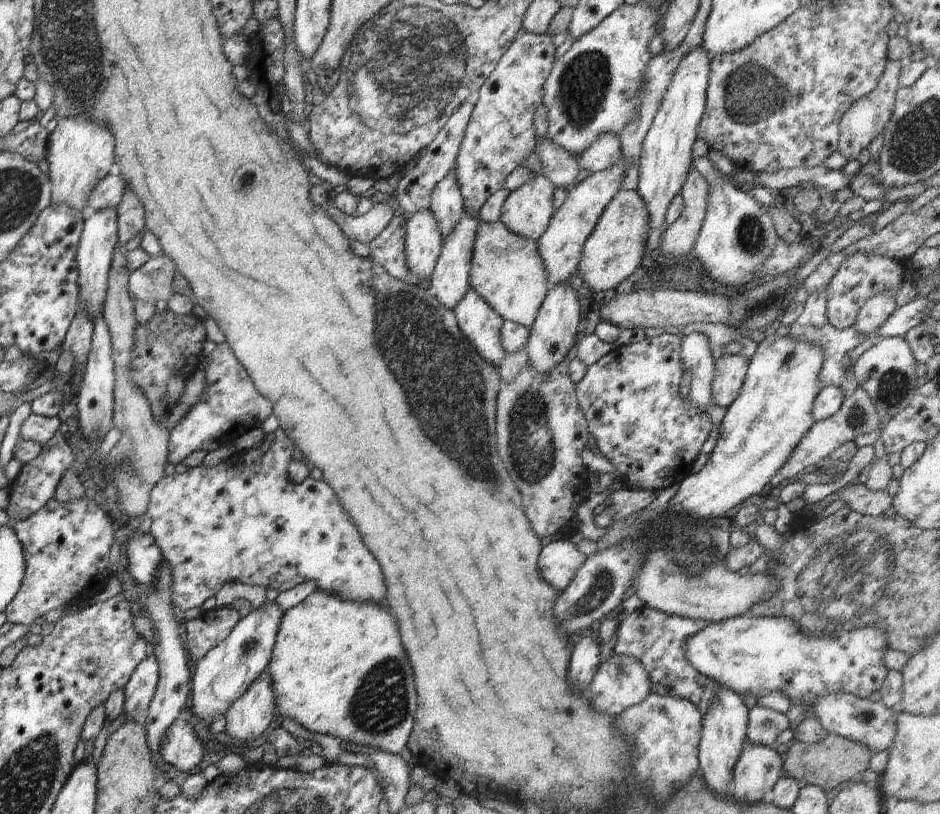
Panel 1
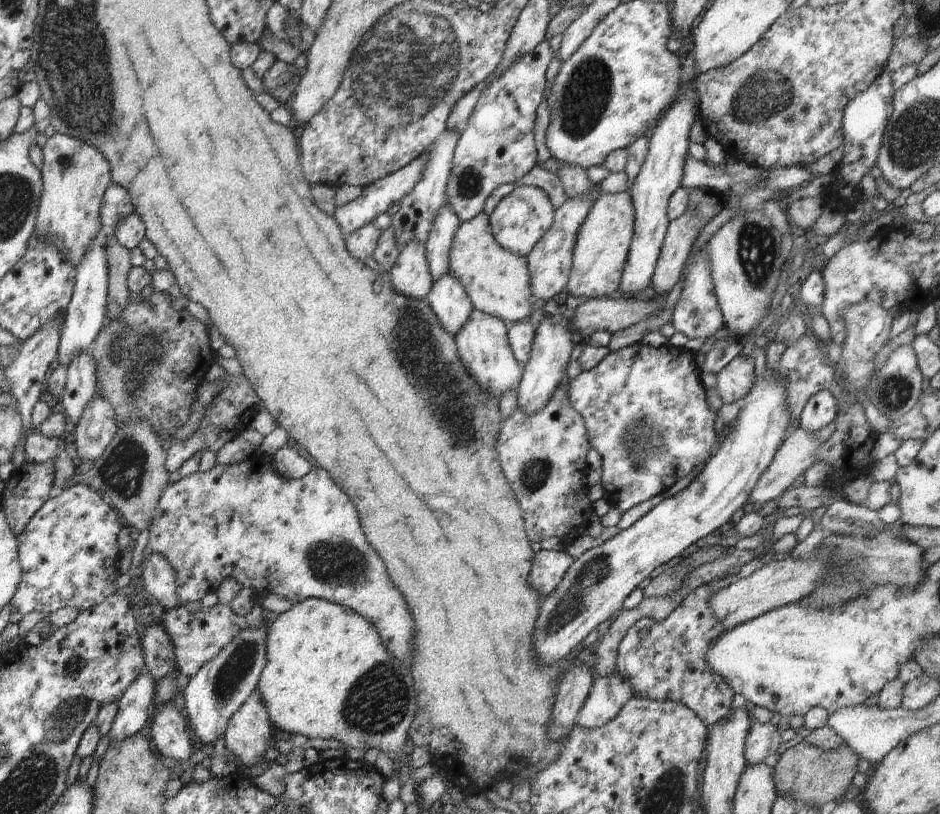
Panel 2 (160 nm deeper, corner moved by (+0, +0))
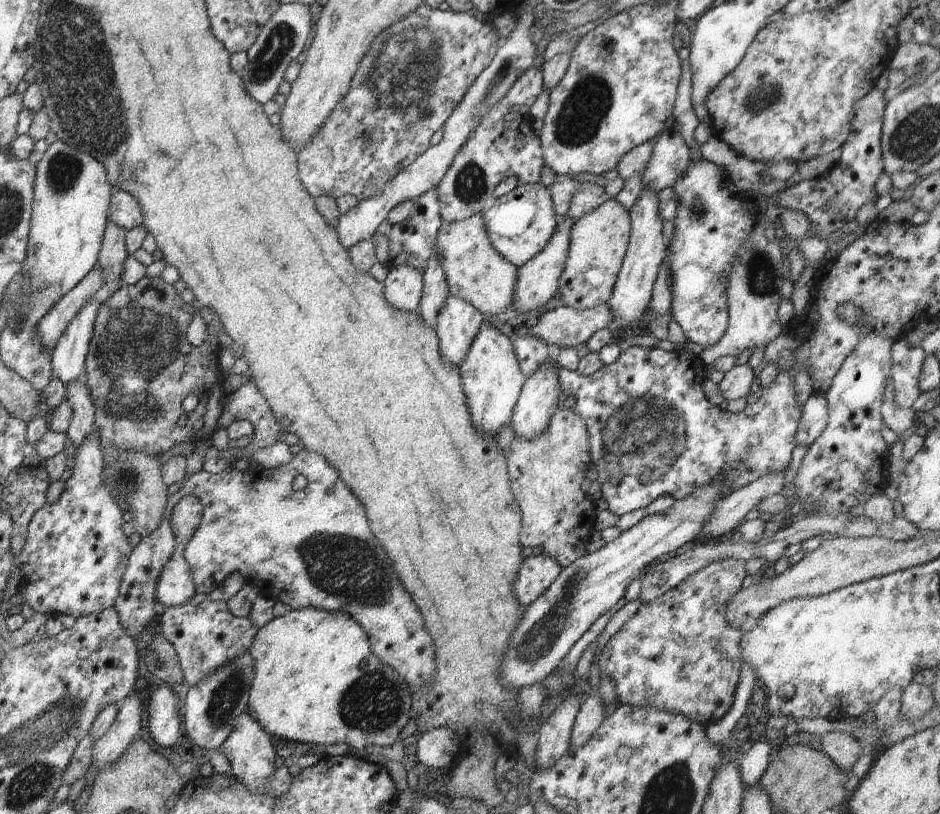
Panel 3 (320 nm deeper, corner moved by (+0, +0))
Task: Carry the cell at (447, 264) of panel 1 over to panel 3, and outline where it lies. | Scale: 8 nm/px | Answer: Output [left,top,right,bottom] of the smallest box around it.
[435,294,484,367]

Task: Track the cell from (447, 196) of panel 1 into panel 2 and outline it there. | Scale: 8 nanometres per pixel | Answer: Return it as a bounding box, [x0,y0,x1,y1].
[425,205,462,282]

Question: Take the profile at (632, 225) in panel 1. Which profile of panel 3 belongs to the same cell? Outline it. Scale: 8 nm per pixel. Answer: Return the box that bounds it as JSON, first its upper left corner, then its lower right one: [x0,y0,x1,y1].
[558,197,630,310]

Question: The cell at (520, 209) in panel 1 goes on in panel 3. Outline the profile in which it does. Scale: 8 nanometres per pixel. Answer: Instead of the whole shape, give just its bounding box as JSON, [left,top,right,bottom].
[482,183,557,267]

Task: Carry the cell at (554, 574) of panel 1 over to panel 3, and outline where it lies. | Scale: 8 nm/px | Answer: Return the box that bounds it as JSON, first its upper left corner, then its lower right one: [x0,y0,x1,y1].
[512,553,563,608]

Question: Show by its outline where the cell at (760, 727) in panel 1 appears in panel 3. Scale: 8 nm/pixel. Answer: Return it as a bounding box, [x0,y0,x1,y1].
[740,741,772,787]

